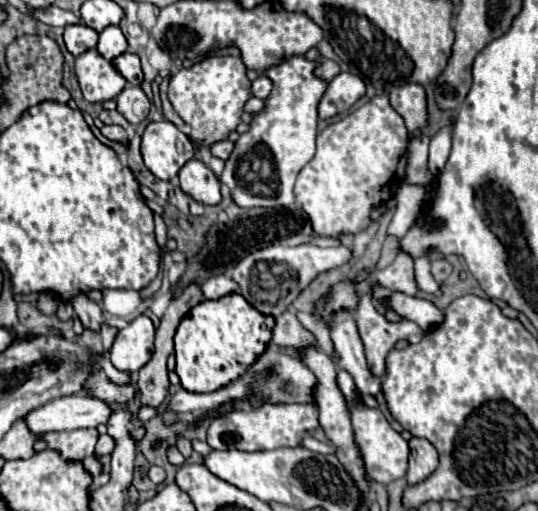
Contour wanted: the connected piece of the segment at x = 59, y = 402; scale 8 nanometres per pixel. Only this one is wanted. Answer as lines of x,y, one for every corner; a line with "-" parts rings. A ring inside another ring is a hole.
69,395
37,407
25,417
25,421
35,433
75,431
107,423
111,413
113,409
105,401
83,395

